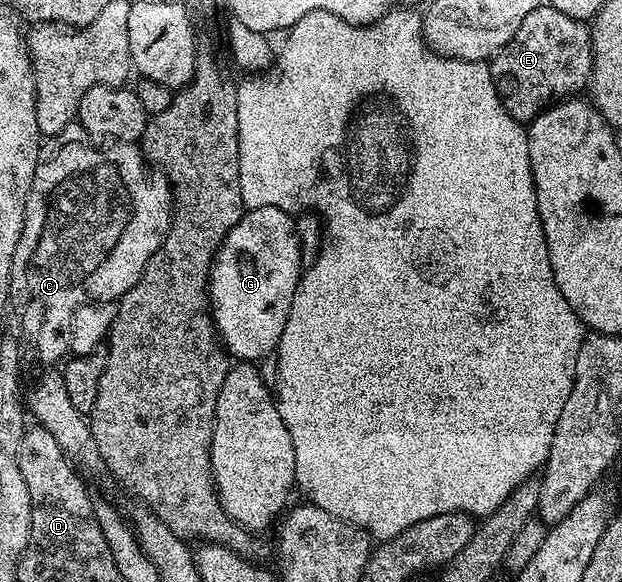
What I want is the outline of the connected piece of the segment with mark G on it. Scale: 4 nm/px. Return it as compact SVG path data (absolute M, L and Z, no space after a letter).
M254 206L246 209L239 224L235 224L221 242L217 255L213 258L213 266L209 270L207 293L212 306L213 324L217 328L220 341L234 359L257 360L253 358L265 358L268 354L270 357L276 351L303 273L300 248L294 215L274 206Z

